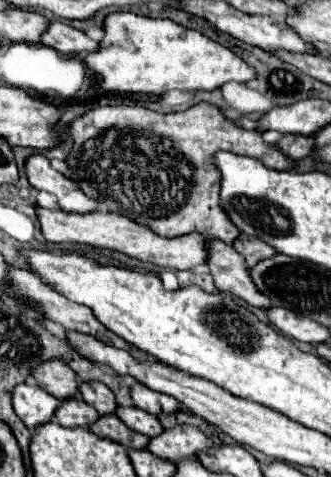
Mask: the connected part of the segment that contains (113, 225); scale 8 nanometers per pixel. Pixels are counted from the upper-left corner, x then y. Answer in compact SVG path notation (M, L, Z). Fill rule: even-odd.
M36 208L38 220L42 224L42 234L48 242L80 242L90 244L98 248L110 248L124 252L132 258L138 258L140 262L156 264L162 268L172 270L190 270L194 266L208 262L208 236L206 234L188 234L180 238L162 238L156 232L152 232L148 226L140 226L138 222L132 222L130 218L124 218L122 214L112 212L92 212L92 214L72 214L64 210L46 210Z

